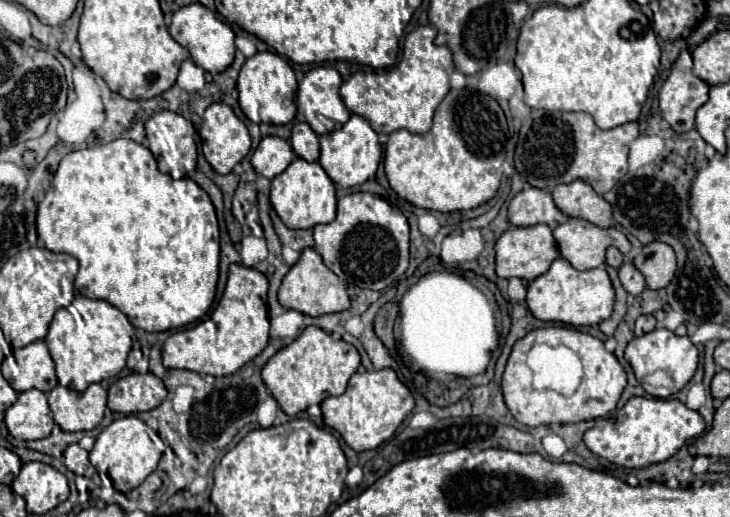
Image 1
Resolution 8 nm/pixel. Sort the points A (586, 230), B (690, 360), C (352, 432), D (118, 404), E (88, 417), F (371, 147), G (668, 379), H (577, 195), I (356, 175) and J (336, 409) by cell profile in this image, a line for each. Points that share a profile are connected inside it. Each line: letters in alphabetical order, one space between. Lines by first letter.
A
B G
C J
D
E
F I
H

